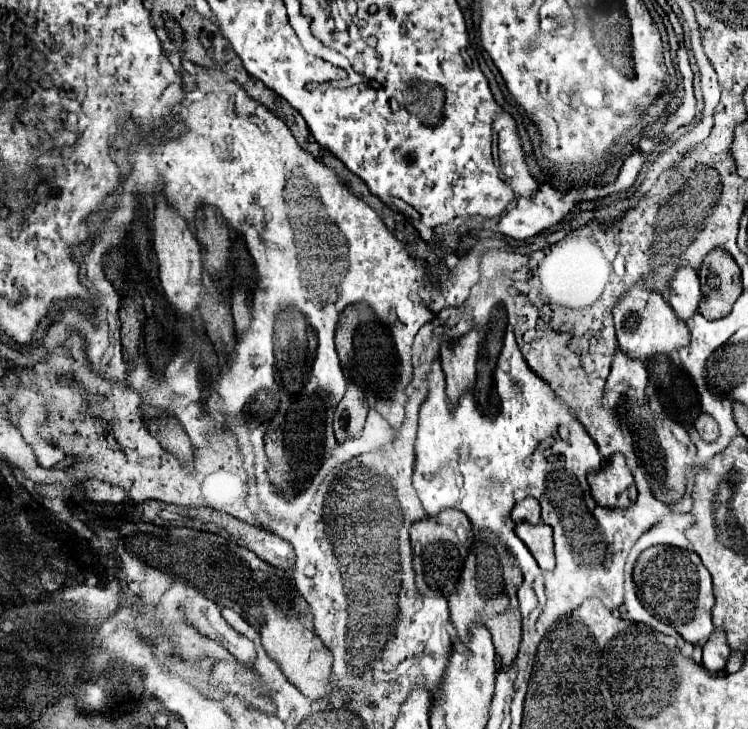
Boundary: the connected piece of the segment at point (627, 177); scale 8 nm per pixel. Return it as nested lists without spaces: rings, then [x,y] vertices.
[[[636,150],[635,153],[630,155],[626,161],[623,162],[619,174],[618,180],[614,184],[609,184],[603,187],[597,187],[588,185],[588,188],[606,188],[606,194],[611,195],[615,192],[624,192],[624,190],[630,190],[638,178],[638,174],[642,169],[645,162],[644,156],[640,150]]]

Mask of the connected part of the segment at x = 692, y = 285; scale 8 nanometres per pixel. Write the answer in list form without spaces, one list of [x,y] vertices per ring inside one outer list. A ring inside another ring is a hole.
[[[680,266],[670,281],[670,306],[678,320],[688,322],[698,312],[700,300],[702,292],[697,272],[689,266]]]

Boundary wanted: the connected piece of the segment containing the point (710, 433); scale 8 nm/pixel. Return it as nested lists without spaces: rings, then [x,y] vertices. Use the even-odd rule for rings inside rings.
[[[700,414],[700,416],[696,418],[694,428],[696,428],[696,432],[700,434],[700,438],[706,440],[706,442],[714,442],[714,440],[718,440],[718,436],[720,436],[720,428],[718,428],[716,420],[710,418],[710,416],[706,416],[706,414]]]

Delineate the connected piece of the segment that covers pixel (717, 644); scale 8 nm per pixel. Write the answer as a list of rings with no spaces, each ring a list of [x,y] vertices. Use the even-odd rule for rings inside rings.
[[[716,630],[710,636],[710,642],[704,644],[704,668],[714,676],[722,670],[726,670],[726,662],[730,658],[730,648],[726,646],[726,636],[722,630]]]

